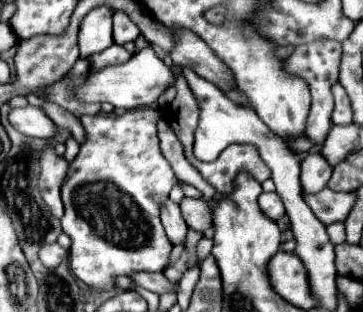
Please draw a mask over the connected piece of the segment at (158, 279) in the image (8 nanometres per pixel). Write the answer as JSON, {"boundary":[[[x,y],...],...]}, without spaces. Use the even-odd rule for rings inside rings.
{"boundary":[[[161,271],[159,273],[135,273],[131,275],[131,279],[139,285],[139,287],[145,287],[157,295],[163,295],[163,293],[177,293],[179,291],[179,285],[169,281]]]}

